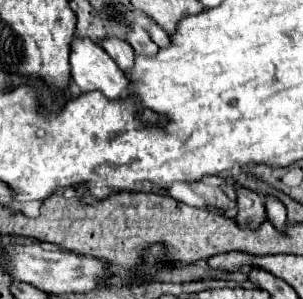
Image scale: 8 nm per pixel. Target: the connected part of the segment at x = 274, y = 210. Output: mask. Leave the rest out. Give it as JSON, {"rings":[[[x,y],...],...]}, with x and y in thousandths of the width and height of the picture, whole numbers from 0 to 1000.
{"rings":[[[875,652],[868,666],[875,666],[875,692],[881,692],[881,732],[908,739],[921,753],[921,766],[927,766],[941,753],[941,739],[947,739],[941,686],[914,659],[901,659],[901,652]]]}

